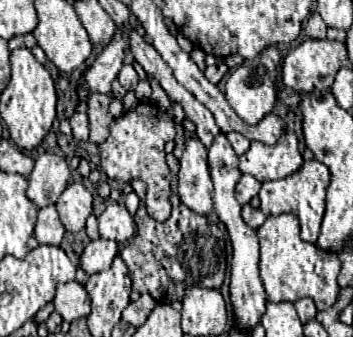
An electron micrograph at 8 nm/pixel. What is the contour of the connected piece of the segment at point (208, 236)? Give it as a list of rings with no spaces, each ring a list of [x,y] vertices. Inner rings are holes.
[[[169,155],[169,167],[171,167],[171,203],[173,211],[171,217],[163,223],[153,221],[145,209],[145,183],[141,179],[133,179],[131,187],[133,191],[141,197],[139,211],[135,213],[135,223],[137,223],[137,233],[131,243],[127,243],[121,253],[123,261],[129,269],[129,275],[133,279],[133,291],[131,299],[135,301],[141,293],[149,293],[157,303],[171,303],[171,301],[181,301],[183,293],[187,287],[199,285],[199,287],[215,287],[219,289],[223,279],[225,279],[225,255],[221,257],[215,253],[215,245],[221,237],[221,247],[223,247],[223,233],[215,223],[209,223],[205,215],[193,213],[189,207],[185,207],[185,237],[179,229],[179,219],[183,211],[183,203],[177,197],[177,171],[179,171],[179,161]],[[183,243],[185,243],[185,255],[187,255],[187,267],[183,259]]]

